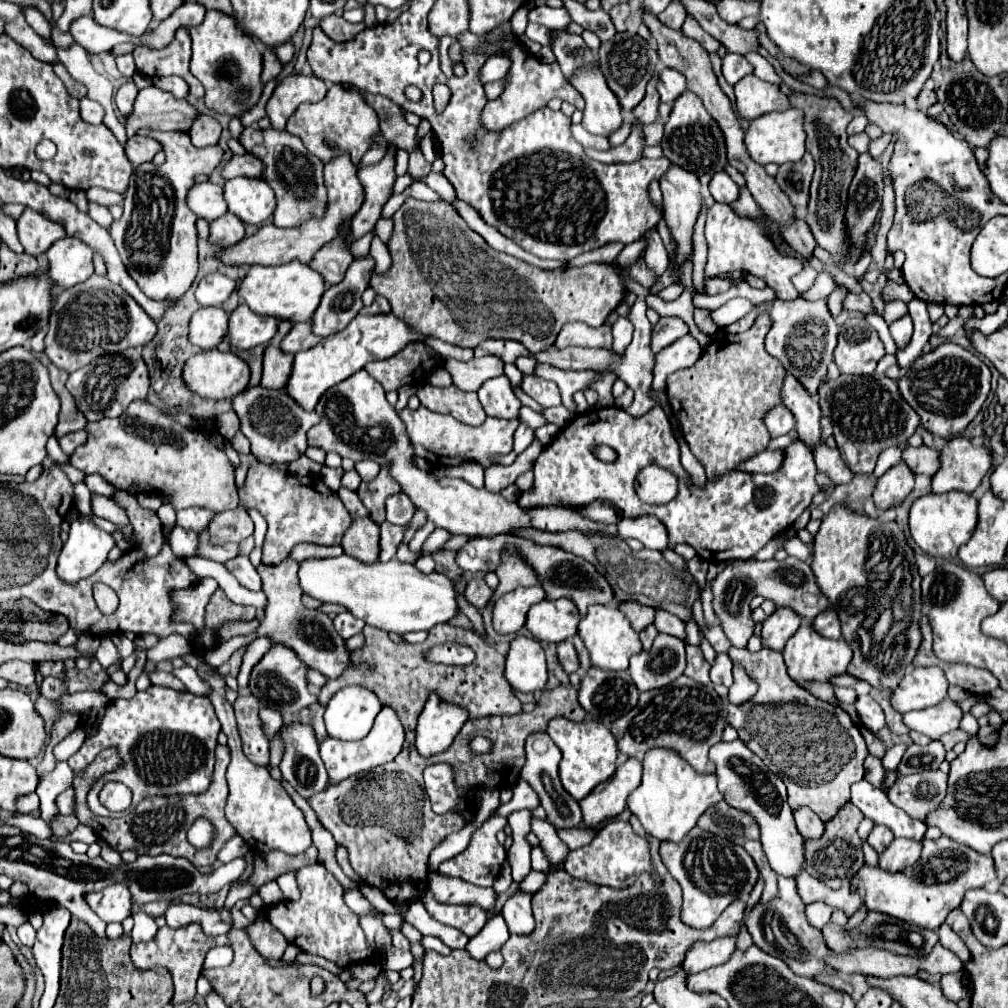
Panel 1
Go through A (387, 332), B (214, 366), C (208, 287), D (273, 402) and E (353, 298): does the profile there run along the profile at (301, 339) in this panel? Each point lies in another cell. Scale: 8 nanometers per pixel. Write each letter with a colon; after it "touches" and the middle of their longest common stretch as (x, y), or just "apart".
A: touches (308, 347)
B: apart
C: apart
D: apart
E: touches (313, 332)

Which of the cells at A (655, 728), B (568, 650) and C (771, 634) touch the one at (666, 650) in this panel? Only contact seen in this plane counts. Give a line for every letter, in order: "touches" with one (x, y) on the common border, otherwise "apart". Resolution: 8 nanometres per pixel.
A: touches (660, 687)
B: apart
C: apart

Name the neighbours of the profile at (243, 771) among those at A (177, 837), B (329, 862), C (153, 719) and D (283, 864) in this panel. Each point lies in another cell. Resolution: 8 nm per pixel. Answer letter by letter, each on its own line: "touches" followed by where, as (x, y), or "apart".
A: touches (228, 791)
B: touches (300, 809)
C: touches (214, 711)
D: touches (284, 852)

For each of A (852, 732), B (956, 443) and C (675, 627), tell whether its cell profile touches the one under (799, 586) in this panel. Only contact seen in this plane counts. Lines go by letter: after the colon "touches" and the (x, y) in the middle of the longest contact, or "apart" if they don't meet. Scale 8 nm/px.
A: touches (738, 647)
B: apart
C: apart

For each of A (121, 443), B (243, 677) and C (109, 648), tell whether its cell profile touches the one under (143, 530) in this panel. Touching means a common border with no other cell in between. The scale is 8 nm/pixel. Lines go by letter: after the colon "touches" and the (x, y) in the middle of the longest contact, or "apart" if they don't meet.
A: touches (126, 491)
B: apart
C: apart

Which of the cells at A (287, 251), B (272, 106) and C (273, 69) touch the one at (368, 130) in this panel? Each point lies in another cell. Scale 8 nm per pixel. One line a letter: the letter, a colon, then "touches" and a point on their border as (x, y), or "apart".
A: touches (341, 154)
B: touches (320, 99)
C: apart

